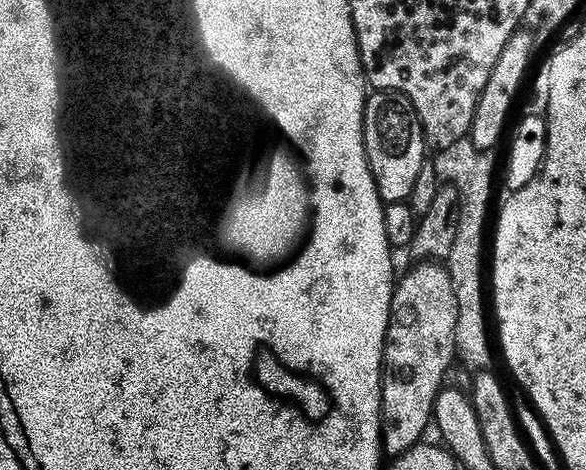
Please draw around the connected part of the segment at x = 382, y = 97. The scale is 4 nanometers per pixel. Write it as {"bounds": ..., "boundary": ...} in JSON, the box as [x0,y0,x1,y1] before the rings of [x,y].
{"bounds":[362,90,428,204],"boundary":[[[371,90],[362,114],[362,136],[368,169],[383,204],[409,200],[412,185],[416,185],[416,177],[420,177],[420,169],[428,163],[426,138],[409,97],[398,91]]]}

